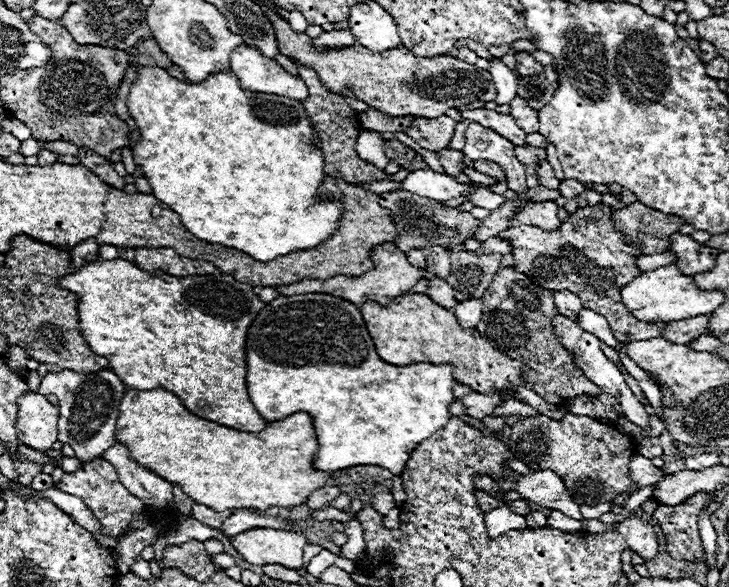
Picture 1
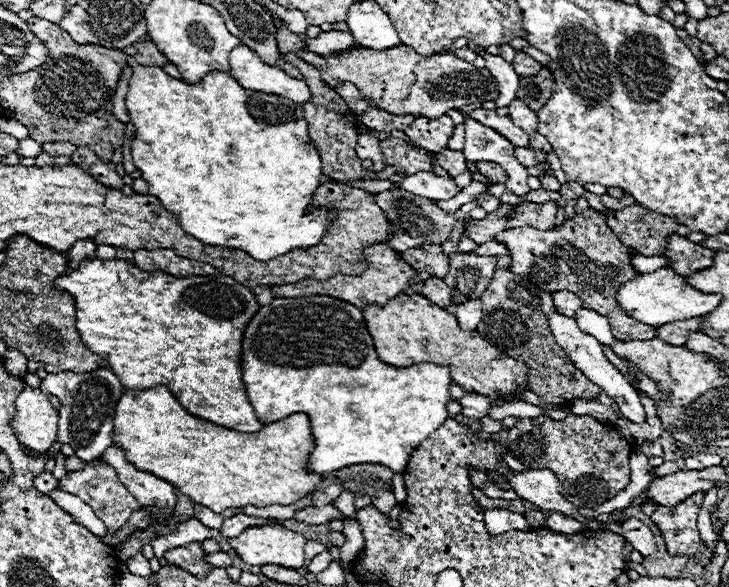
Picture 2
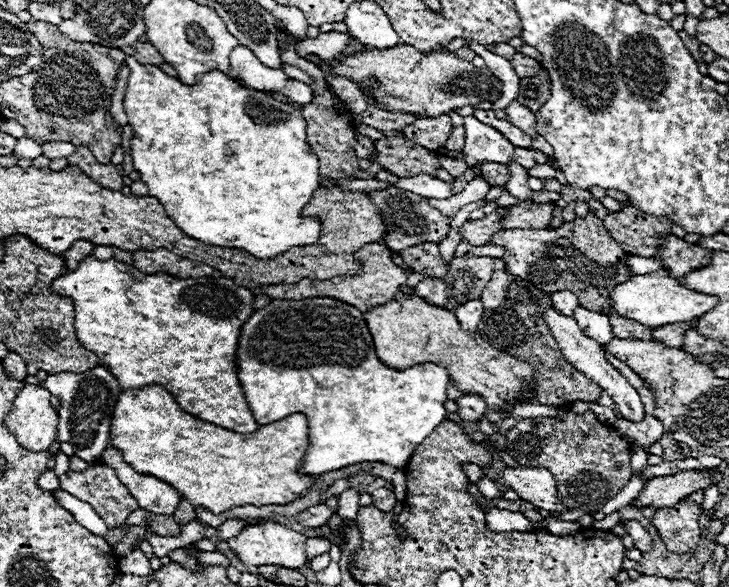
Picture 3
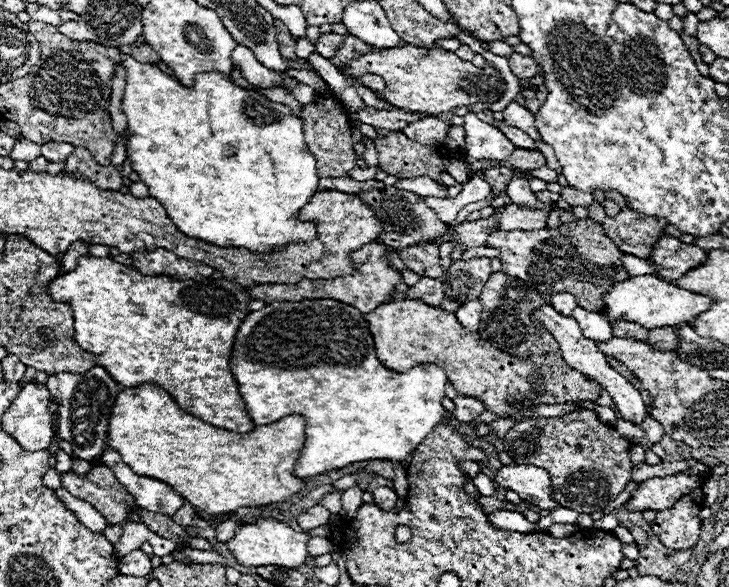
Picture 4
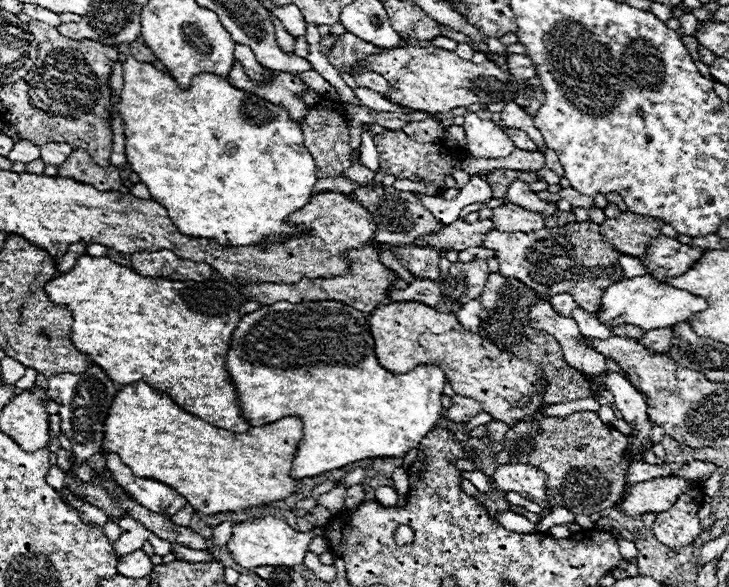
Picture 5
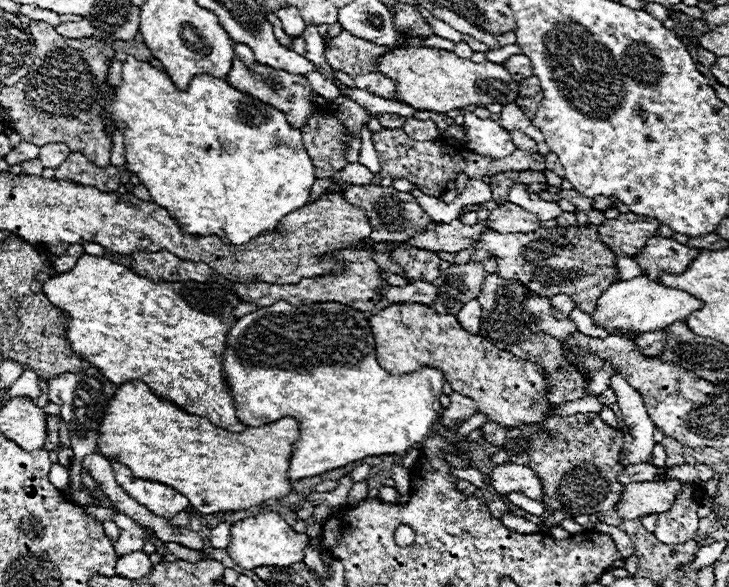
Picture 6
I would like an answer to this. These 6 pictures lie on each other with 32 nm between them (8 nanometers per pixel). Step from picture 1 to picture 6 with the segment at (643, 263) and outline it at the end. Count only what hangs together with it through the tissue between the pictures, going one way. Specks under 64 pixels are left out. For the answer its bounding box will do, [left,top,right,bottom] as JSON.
[616,256,642,280]

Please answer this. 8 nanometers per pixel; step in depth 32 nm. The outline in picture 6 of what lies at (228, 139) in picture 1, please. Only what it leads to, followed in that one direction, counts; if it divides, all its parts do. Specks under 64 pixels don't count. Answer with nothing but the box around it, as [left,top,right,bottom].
[108,56,314,244]

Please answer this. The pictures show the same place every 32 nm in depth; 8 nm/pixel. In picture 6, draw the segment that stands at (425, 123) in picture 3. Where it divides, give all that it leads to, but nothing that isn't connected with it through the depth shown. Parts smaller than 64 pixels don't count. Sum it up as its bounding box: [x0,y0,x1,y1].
[404,118,440,140]

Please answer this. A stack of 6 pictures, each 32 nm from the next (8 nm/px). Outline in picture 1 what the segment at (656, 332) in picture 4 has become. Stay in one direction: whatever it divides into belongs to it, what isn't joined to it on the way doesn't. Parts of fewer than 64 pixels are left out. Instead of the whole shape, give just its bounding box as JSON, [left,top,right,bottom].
[662,316,708,344]

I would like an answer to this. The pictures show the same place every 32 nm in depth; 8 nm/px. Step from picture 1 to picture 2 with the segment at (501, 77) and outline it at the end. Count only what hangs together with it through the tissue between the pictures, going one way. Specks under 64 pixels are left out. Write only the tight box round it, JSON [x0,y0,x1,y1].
[482,52,518,108]

